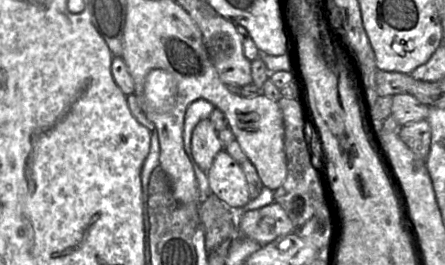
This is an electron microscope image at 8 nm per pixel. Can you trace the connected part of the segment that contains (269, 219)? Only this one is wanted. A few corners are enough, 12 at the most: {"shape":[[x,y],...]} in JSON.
{"shape":[[275,201],[245,212],[239,232],[266,245],[296,230]]}

